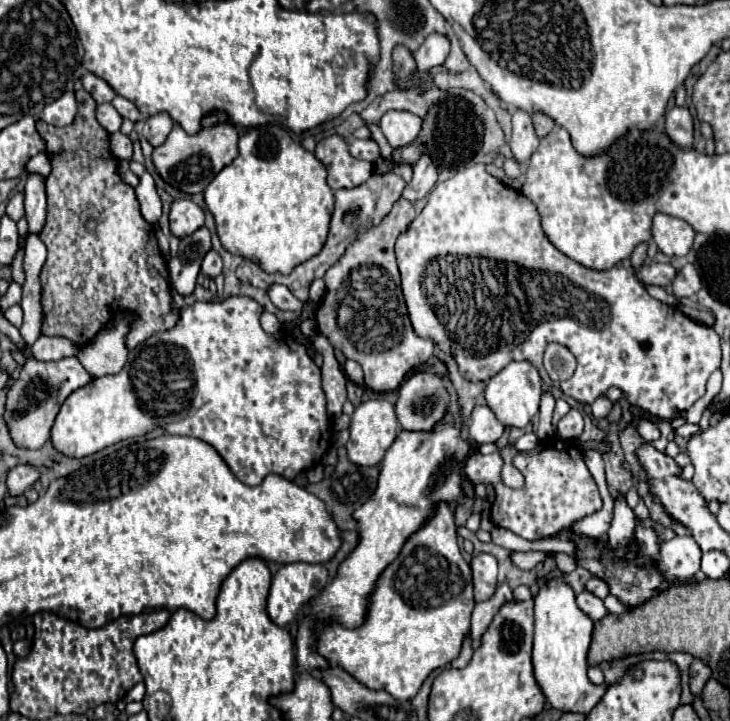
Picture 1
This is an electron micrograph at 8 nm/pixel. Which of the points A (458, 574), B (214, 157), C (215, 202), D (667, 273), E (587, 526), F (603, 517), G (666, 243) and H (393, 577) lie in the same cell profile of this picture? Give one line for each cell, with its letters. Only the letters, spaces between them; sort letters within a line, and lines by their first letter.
A H
B
C
D
E F
G

